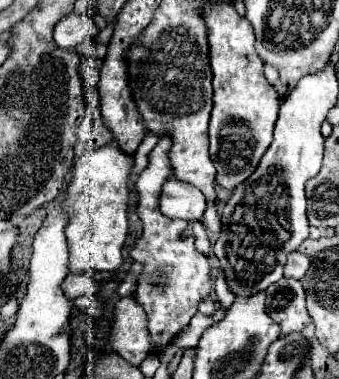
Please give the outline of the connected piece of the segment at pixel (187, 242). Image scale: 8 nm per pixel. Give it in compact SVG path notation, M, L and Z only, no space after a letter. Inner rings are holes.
M162 136L156 148L150 152L148 168L136 180L136 194L138 194L138 216L142 220L142 236L136 240L134 248L130 250L130 258L140 262L142 274L136 280L134 300L142 304L148 318L148 330L152 334L152 354L162 354L166 348L190 322L194 314L198 314L198 304L202 298L210 296L214 290L214 282L210 278L210 264L208 258L196 250L194 236L188 228L186 220L172 220L166 218L158 210L158 198L162 182L170 176L170 164L166 158L166 150L170 148L170 138Z

